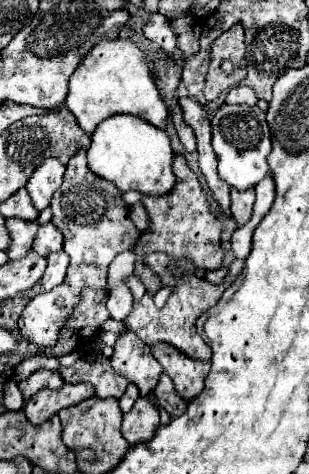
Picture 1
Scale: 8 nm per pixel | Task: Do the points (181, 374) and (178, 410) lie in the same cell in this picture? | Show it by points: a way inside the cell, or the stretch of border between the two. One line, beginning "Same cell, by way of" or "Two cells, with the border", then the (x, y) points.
Two cells, with the border (163, 373), (167, 374), (172, 379), (176, 392), (184, 400), (186, 400), (186, 402), (189, 403)

